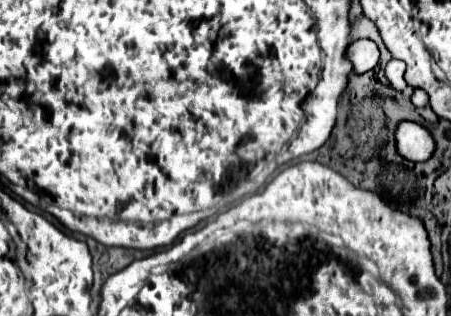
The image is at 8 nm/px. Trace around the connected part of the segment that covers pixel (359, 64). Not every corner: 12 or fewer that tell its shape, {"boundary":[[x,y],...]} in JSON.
{"boundary":[[369,39],[353,41],[345,59],[355,73],[379,63],[379,49]]}

